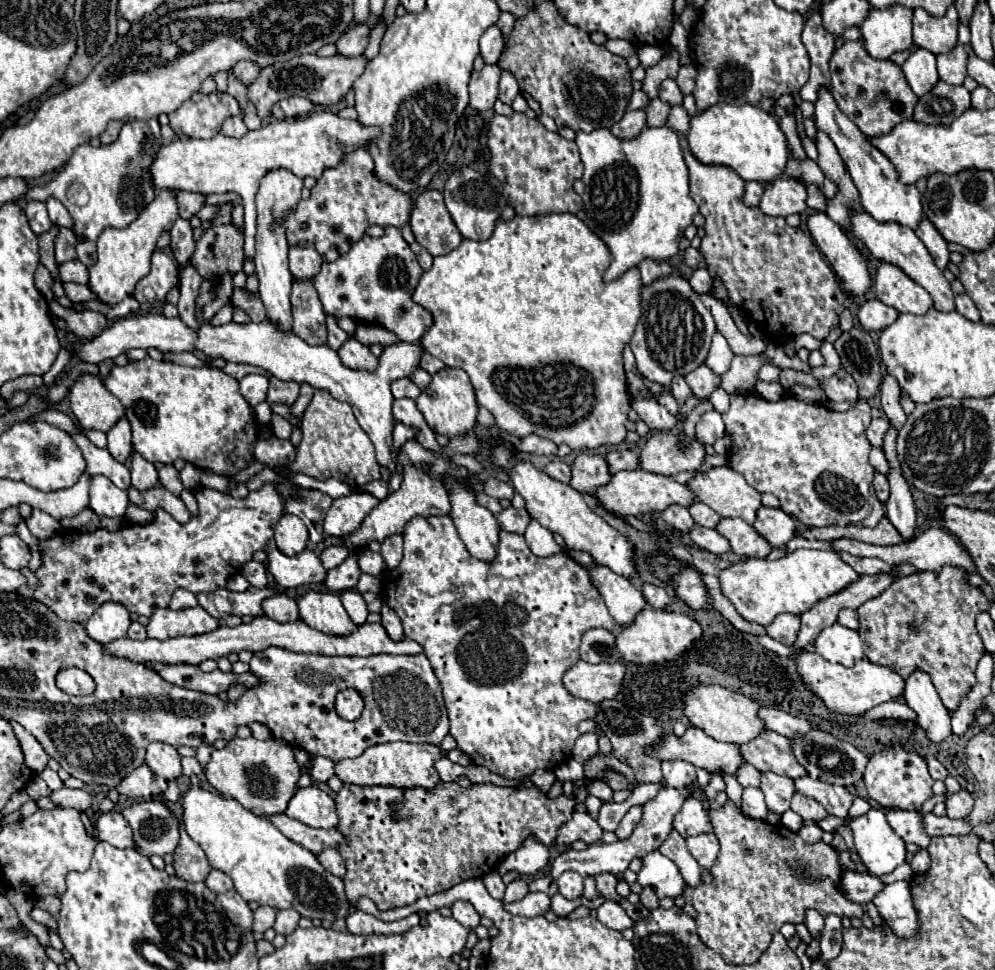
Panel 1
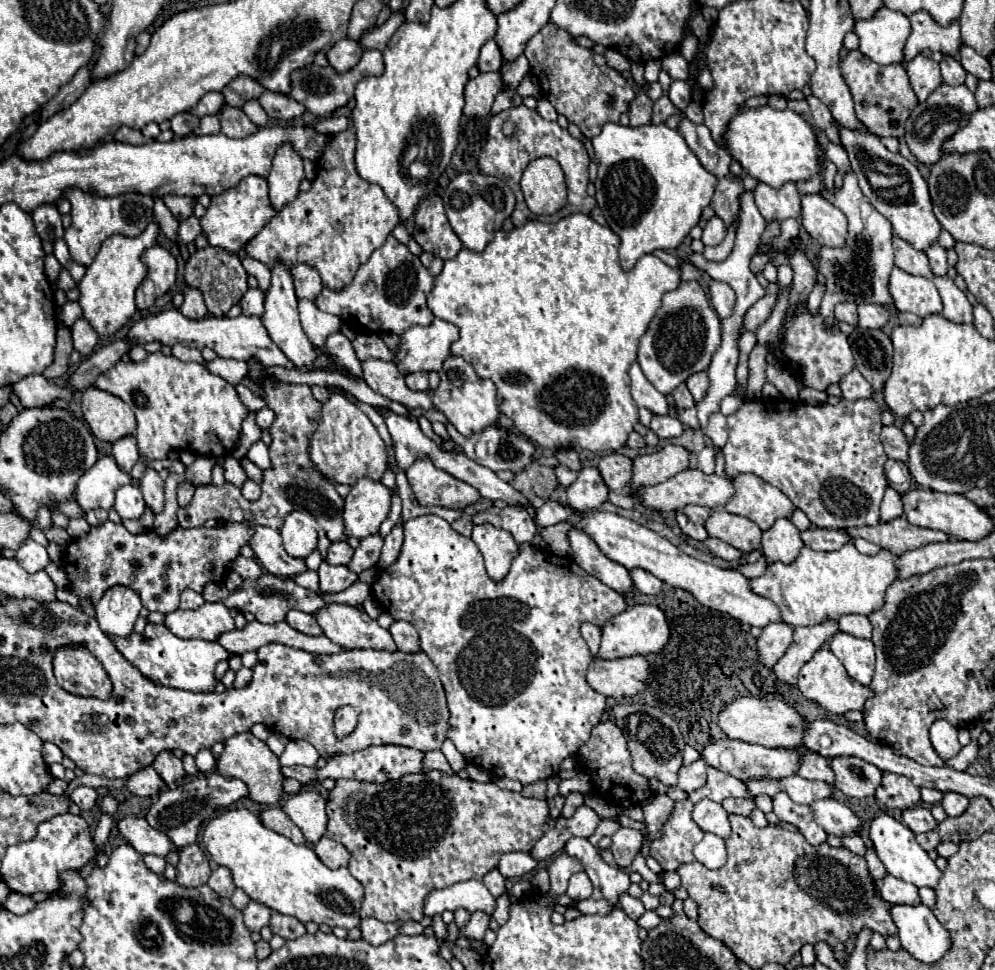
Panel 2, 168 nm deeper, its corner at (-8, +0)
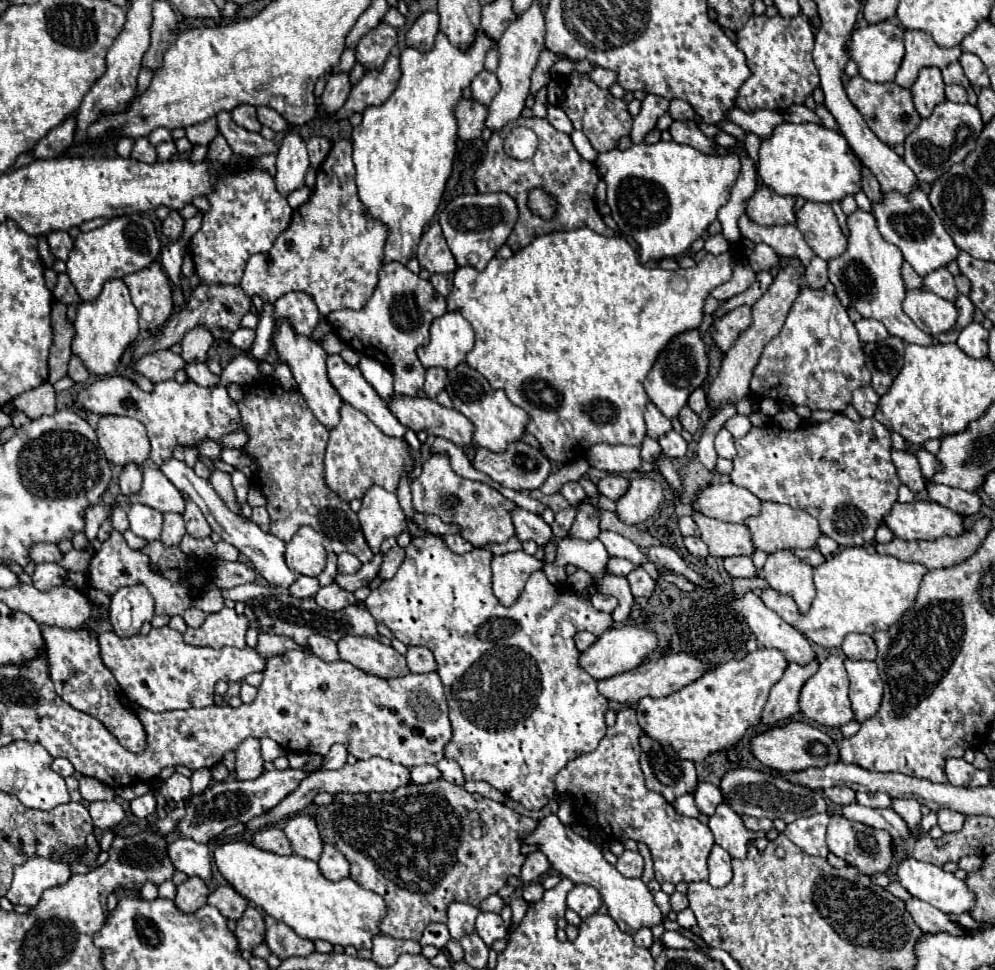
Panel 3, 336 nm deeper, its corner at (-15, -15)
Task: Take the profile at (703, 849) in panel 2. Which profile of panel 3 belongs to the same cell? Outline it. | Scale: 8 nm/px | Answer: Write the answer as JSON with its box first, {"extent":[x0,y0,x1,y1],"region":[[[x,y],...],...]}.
{"extent":[709,845,731,887],"region":[[[715,845],[709,855],[709,883],[713,887],[725,887],[731,881],[731,857],[725,849]]]}

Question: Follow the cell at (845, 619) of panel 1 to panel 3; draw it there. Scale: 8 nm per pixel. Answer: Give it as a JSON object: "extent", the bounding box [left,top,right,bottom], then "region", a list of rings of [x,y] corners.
{"extent":[841,633,877,661],"region":[[[851,633],[845,637],[843,645],[841,645],[845,657],[849,659],[869,659],[873,661],[877,657],[877,647],[871,635],[863,635],[863,633]]]}

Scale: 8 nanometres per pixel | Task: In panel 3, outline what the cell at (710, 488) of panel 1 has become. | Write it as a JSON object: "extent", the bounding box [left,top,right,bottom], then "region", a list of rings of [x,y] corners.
{"extent":[745,501,821,553],"region":[[[763,501],[759,515],[747,519],[745,525],[749,527],[749,531],[753,535],[755,547],[765,553],[773,553],[777,549],[811,549],[811,547],[815,547],[815,541],[821,535],[819,523],[809,513],[793,509],[789,505],[771,503],[771,501]]]}

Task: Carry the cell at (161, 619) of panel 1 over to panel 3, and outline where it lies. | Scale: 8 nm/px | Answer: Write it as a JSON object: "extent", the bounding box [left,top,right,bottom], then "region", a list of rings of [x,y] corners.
{"extent":[183,609,249,647],"region":[[[221,609],[221,613],[207,615],[205,623],[197,629],[187,629],[183,639],[187,645],[195,647],[245,647],[245,631],[249,629],[249,621],[245,615],[237,615],[235,609]]]}

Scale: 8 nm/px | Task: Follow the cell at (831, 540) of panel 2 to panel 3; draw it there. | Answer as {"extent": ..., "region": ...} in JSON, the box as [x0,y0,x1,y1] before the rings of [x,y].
{"extent":[795,549,825,567],"region":[[[795,549],[795,555],[811,567],[819,567],[825,561],[825,555],[817,549]]]}

